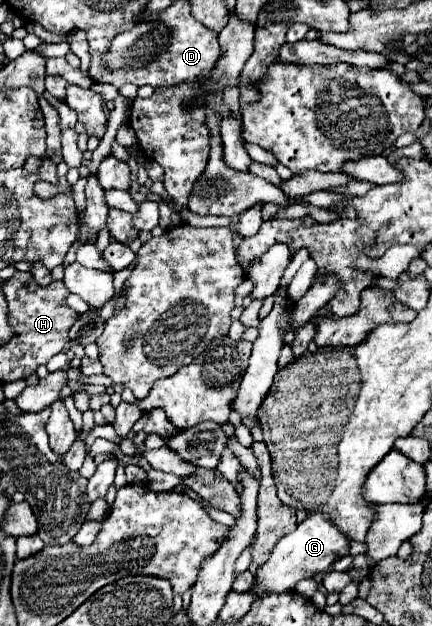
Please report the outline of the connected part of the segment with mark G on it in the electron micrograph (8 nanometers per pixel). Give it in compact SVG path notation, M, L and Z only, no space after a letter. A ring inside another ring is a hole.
M309 513L307 519L299 523L293 533L283 535L277 541L269 559L257 569L251 591L257 595L293 591L301 579L309 579L327 571L337 559L337 555L347 555L347 545L349 539L345 539L345 535L341 535L333 523L325 521L323 513Z

